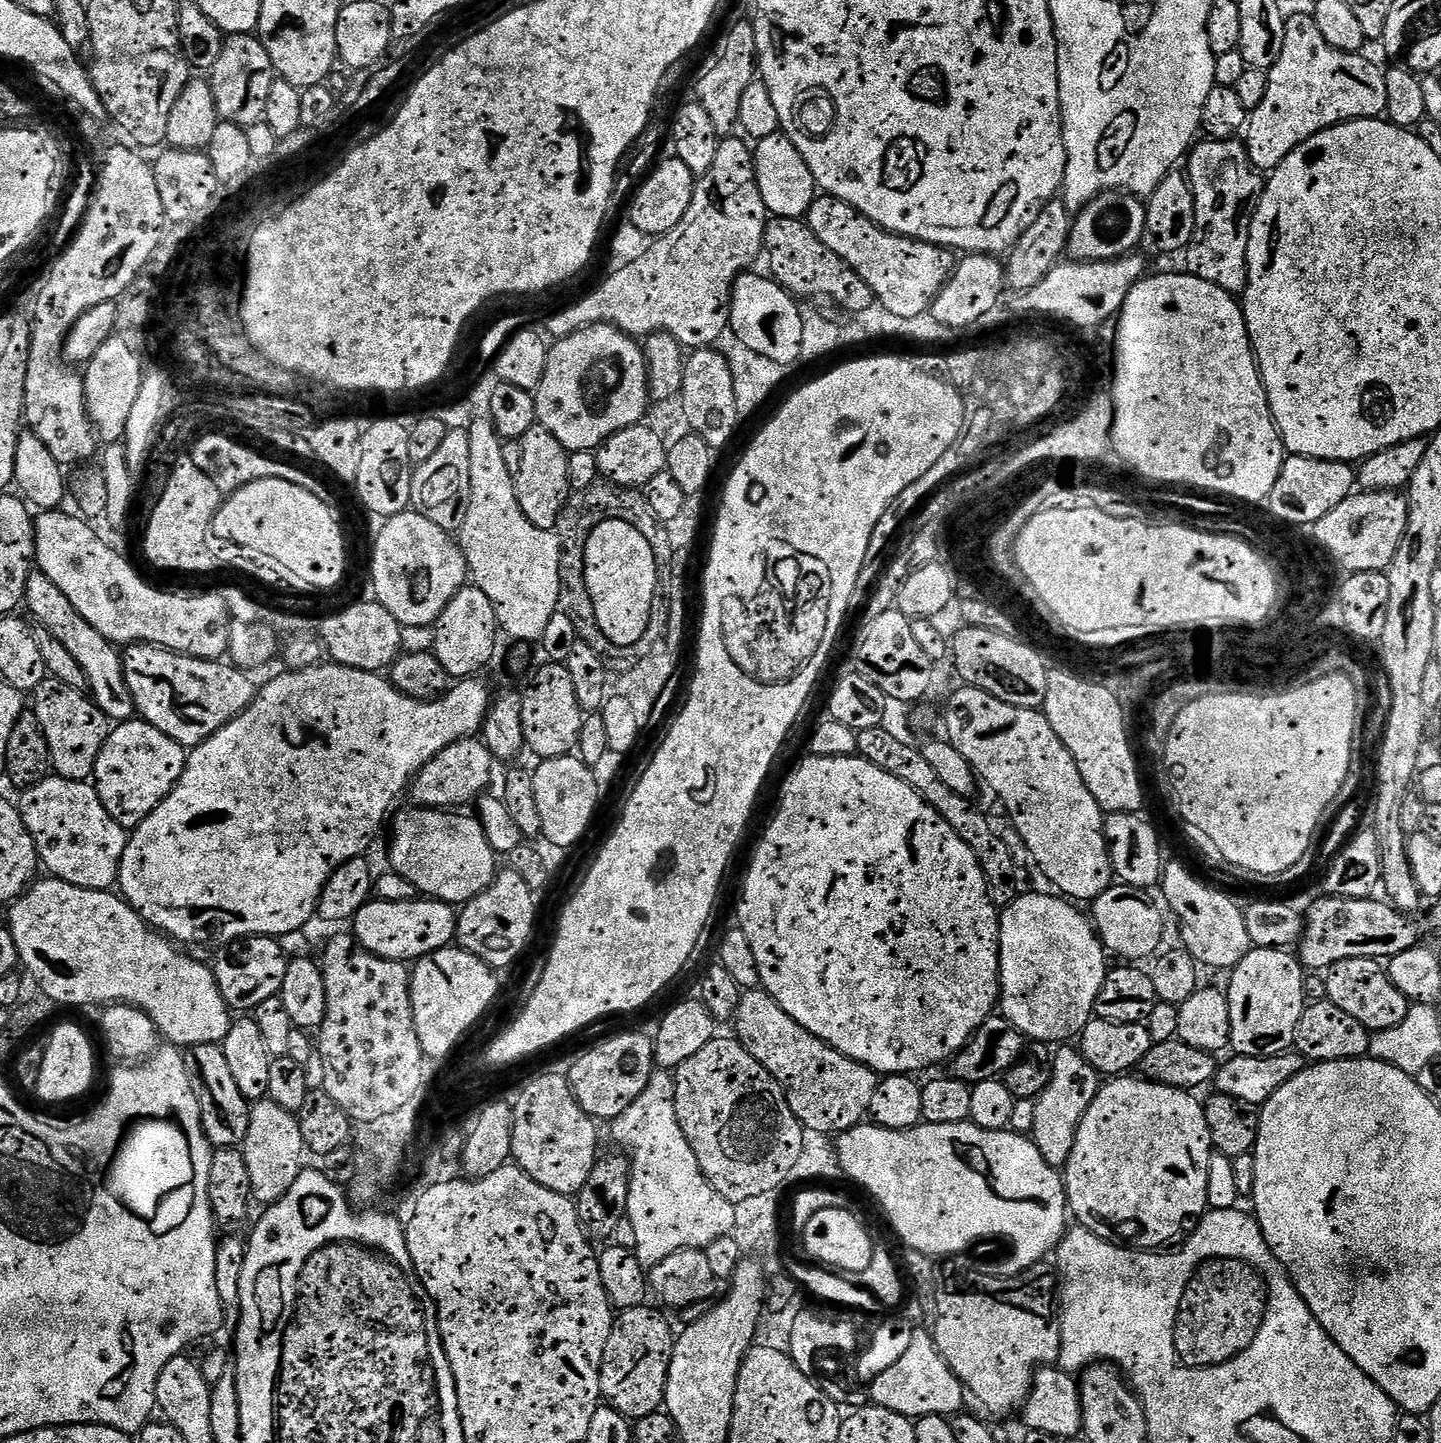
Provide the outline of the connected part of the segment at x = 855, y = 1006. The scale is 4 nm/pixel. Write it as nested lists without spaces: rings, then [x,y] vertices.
[[[808,754],[805,756],[805,760],[785,778],[784,789],[780,792],[780,805],[777,806],[776,813],[773,814],[772,821],[769,822],[768,829],[764,832],[764,837],[757,842],[756,853],[753,854],[752,861],[748,864],[748,873],[744,876],[744,897],[741,898],[740,909],[736,912],[737,918],[740,919],[737,920],[738,927],[746,934],[746,938],[750,942],[750,950],[754,950],[754,958],[758,966],[763,991],[770,993],[780,1003],[782,1010],[786,1010],[786,1014],[790,1014],[790,1018],[794,1018],[794,1022],[798,1022],[819,1040],[825,1040],[831,1048],[836,1048],[842,1054],[854,1058],[859,1064],[873,1068],[878,1074],[884,1076],[920,1074],[916,1072],[924,1072],[927,1068],[942,1063],[943,1060],[945,1062],[951,1061],[956,1053],[961,1052],[968,1045],[969,1038],[979,1030],[982,1022],[986,1022],[988,1017],[997,1011],[1000,998],[1000,912],[992,902],[988,879],[984,877],[980,860],[974,854],[974,850],[953,830],[950,822],[946,822],[946,818],[942,818],[942,814],[938,814],[938,810],[932,808],[902,778],[896,778],[894,774],[879,768],[874,762],[864,759],[859,754],[854,756],[814,756]]]

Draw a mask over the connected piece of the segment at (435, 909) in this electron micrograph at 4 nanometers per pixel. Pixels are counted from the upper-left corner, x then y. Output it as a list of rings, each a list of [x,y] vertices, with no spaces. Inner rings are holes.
[[[373,898],[356,912],[350,927],[353,928],[355,943],[363,951],[373,952],[387,960],[415,962],[455,941],[457,919],[457,909],[442,900],[417,898],[406,902],[386,902]]]

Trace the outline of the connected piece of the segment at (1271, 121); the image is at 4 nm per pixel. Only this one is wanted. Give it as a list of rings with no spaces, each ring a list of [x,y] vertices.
[[[1300,12],[1297,16],[1287,17],[1286,42],[1282,54],[1276,59],[1268,72],[1268,88],[1259,97],[1257,108],[1253,107],[1246,125],[1246,143],[1248,153],[1260,170],[1266,174],[1279,169],[1284,159],[1302,142],[1324,128],[1333,128],[1335,124],[1344,124],[1348,120],[1370,120],[1380,118],[1388,111],[1385,69],[1371,64],[1360,52],[1347,52],[1335,48],[1318,30],[1315,15]]]

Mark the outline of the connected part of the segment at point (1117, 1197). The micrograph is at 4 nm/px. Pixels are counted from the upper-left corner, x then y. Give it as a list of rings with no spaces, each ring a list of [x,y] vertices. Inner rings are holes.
[[[1120,1074],[1109,1080],[1112,1081],[1109,1084],[1107,1081],[1101,1087],[1100,1093],[1094,1098],[1094,1102],[1090,1102],[1090,1110],[1086,1110],[1086,1114],[1076,1131],[1074,1150],[1070,1154],[1068,1163],[1062,1169],[1070,1212],[1079,1227],[1088,1229],[1096,1236],[1115,1238],[1117,1241],[1123,1242],[1125,1245],[1137,1250],[1160,1250],[1165,1246],[1171,1245],[1168,1243],[1188,1223],[1191,1225],[1197,1218],[1203,1217],[1208,1208],[1208,1183],[1210,1182],[1210,1162],[1214,1155],[1214,1145],[1212,1142],[1212,1131],[1204,1112],[1205,1105],[1202,1103],[1202,1100],[1196,1097],[1199,1095],[1193,1094],[1191,1091],[1159,1084],[1157,1080],[1141,1078],[1136,1074]]]

